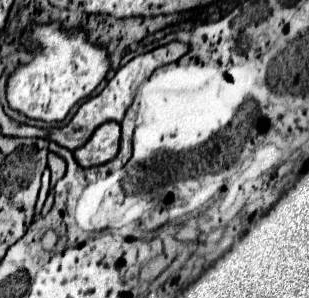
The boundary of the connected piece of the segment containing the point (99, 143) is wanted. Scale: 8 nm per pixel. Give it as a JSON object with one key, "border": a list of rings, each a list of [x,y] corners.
{"border":[[[106,122],[90,136],[90,140],[82,148],[74,150],[74,158],[84,168],[100,166],[116,158],[118,148],[120,148],[120,124]]]}

